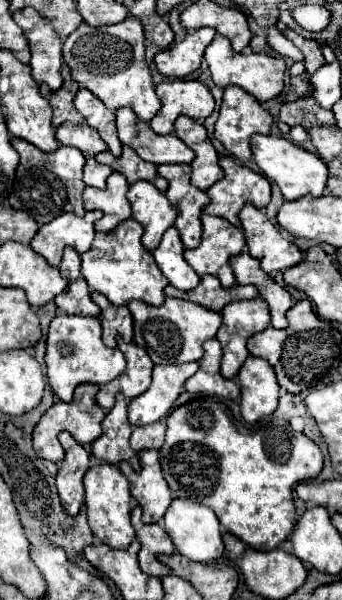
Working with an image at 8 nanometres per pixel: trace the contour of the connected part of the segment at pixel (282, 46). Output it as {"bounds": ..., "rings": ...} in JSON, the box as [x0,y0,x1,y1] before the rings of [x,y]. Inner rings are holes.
{"bounds":[268,26,304,60],"rings":[[[270,26],[270,28],[268,28],[268,42],[270,42],[270,46],[272,46],[278,54],[282,54],[282,56],[286,56],[286,58],[292,58],[292,60],[304,60],[302,52],[300,52],[276,26]]]}

